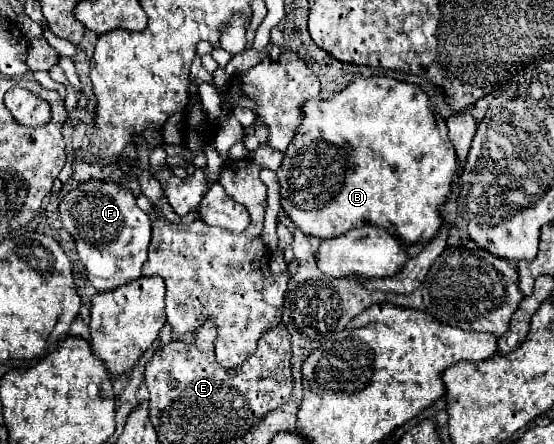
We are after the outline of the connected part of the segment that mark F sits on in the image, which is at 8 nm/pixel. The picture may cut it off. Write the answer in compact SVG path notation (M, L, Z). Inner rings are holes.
M97 178L81 182L61 198L59 216L63 228L75 240L79 260L95 290L109 292L141 276L141 266L147 260L151 240L151 222L135 204L135 196L129 188Z

